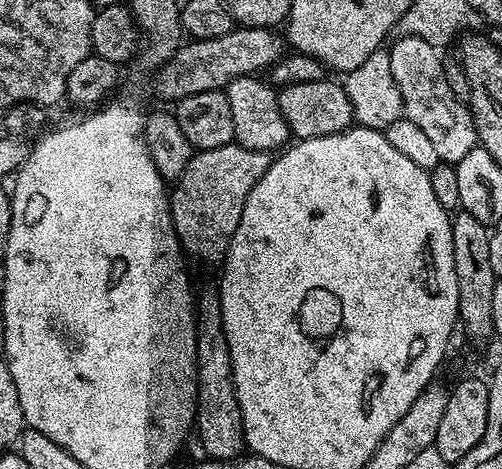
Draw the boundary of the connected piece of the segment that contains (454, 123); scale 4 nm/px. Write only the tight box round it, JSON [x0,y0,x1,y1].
[389,35,479,163]

